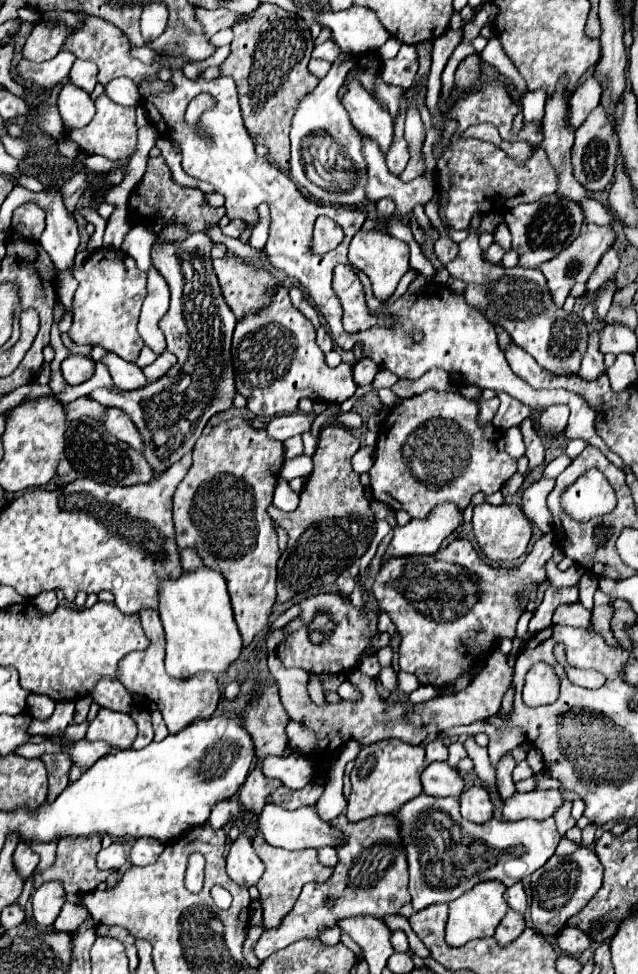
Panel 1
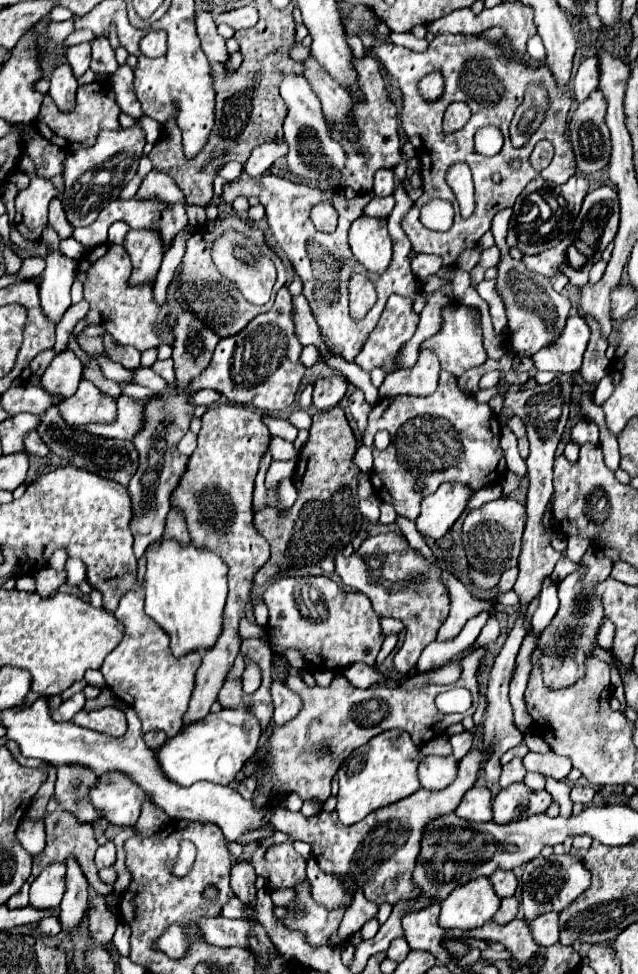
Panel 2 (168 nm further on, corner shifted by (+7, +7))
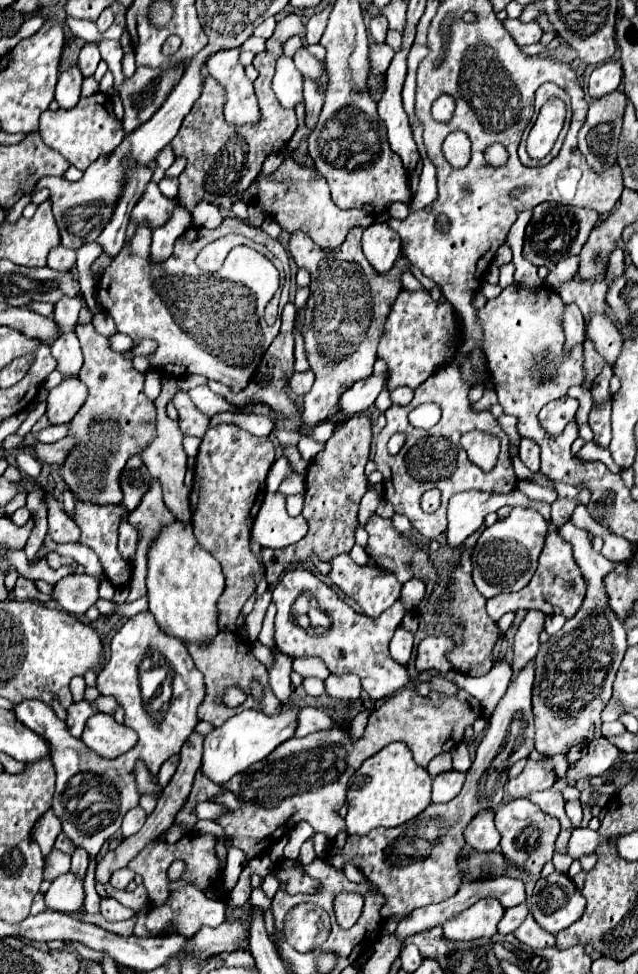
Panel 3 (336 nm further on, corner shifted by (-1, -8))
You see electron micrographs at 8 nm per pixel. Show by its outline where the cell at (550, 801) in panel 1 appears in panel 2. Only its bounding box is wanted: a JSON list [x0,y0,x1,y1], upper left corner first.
[492,782,552,824]

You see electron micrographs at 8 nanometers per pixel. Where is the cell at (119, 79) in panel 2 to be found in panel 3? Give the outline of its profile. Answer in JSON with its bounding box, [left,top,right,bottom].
[100,41,124,89]

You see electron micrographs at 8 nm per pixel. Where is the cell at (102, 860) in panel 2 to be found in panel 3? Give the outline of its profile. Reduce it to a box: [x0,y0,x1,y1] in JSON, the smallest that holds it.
[110,867,134,889]

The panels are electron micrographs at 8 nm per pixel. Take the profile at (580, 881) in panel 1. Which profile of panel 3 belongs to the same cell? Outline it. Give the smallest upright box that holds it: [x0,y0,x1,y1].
[530,871,586,933]

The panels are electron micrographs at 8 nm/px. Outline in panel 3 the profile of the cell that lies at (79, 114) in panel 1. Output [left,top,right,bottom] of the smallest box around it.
[56,65,84,109]

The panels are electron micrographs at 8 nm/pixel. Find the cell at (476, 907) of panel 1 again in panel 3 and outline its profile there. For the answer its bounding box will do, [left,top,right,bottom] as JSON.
[444,899,504,941]

